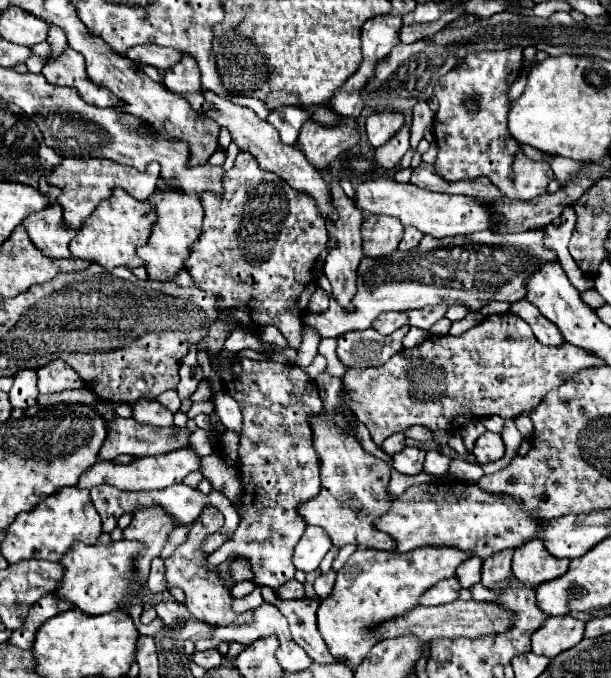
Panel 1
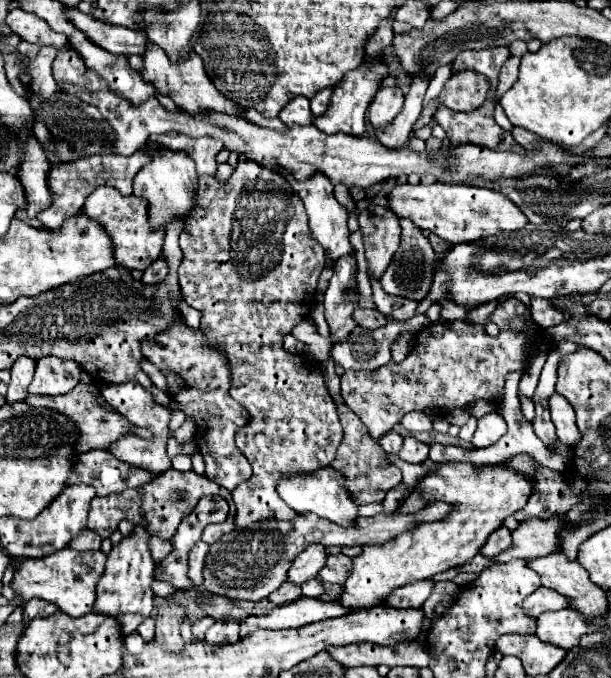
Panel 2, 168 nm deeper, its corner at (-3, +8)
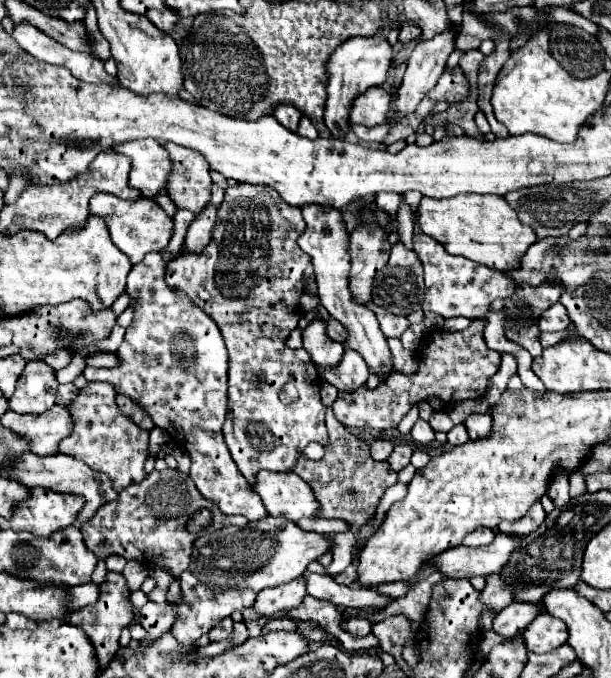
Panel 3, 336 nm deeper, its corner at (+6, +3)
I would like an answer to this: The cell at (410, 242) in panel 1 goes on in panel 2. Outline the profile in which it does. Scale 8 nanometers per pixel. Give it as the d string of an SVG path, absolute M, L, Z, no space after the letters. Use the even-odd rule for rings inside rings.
M401 220L401 228L403 228L403 232L401 232L401 246L395 252L389 268L381 276L381 286L389 294L421 300L427 294L427 288L431 286L433 266L435 266L435 252L431 248L429 238L423 236L423 230L417 228L411 220Z

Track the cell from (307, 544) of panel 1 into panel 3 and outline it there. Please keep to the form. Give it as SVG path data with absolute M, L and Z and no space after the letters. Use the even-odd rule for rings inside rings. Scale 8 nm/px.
M302 577L278 585L274 589L264 589L254 601L254 611L258 617L274 617L280 611L290 611L298 607L306 595L306 581Z

